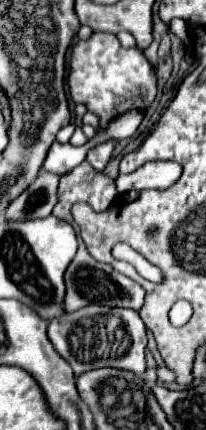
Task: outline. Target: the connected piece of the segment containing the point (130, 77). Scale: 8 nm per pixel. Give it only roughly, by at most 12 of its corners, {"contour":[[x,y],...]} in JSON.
{"contour":[[94,32],[74,46],[68,86],[102,128],[146,110],[156,74],[138,48]]}

